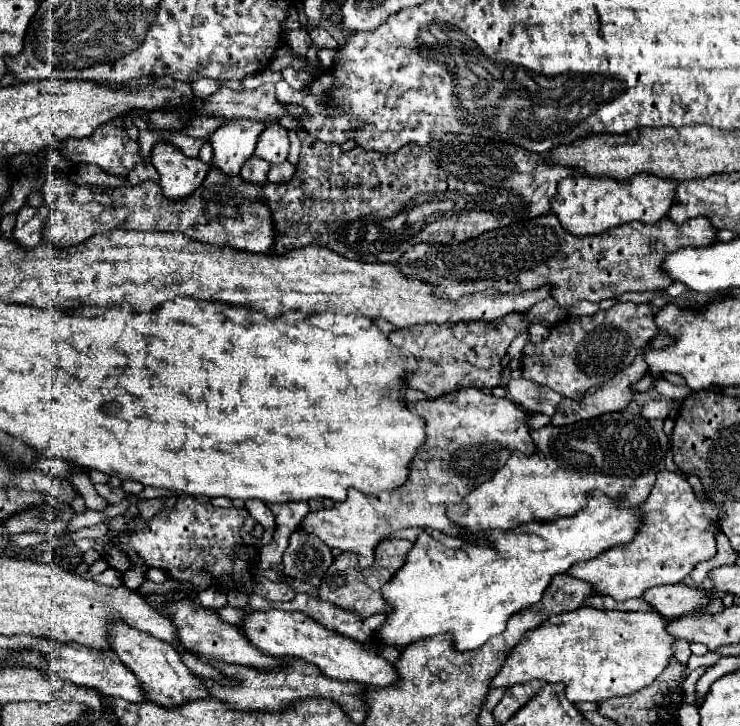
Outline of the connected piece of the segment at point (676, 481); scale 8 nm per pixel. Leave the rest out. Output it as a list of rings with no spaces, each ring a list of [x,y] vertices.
[[[658,472],[656,484],[642,504],[642,528],[628,546],[616,546],[594,560],[574,564],[568,574],[592,584],[598,594],[612,596],[622,602],[628,598],[640,598],[644,590],[682,582],[698,562],[710,560],[716,554],[716,530],[724,512],[708,500],[706,492],[696,496],[686,474]]]

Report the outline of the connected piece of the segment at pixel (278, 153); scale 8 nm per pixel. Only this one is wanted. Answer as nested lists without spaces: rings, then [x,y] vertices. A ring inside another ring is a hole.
[[[274,124],[260,134],[254,156],[266,160],[268,164],[280,164],[288,158],[288,148],[288,132],[280,124]]]

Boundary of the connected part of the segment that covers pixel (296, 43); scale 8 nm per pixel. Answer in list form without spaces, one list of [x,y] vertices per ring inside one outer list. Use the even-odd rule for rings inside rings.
[[[306,28],[290,30],[290,32],[286,34],[286,40],[288,40],[290,48],[292,48],[296,54],[300,54],[300,56],[306,56],[306,52],[308,52],[308,48],[310,48],[310,44],[312,44]]]

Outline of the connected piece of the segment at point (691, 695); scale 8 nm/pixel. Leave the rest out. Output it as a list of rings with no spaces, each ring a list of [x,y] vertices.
[[[699,667],[692,671],[690,675],[687,677],[683,684],[683,700],[687,704],[694,704],[696,697],[695,697],[695,685],[700,676],[704,674],[706,671],[706,667]]]

